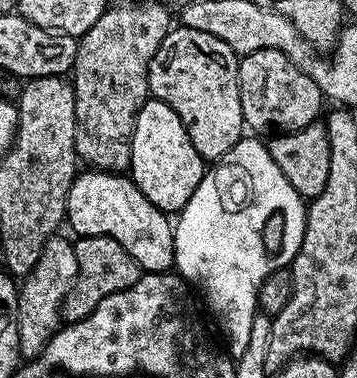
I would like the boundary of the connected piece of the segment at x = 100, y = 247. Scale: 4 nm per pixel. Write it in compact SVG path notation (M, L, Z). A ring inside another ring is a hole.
M82 236L73 244L73 249L77 259L77 276L61 303L61 318L65 324L87 318L87 314L91 314L103 298L119 290L127 290L127 286L134 284L143 274L135 258L131 258L131 254L127 254L127 250L123 250L123 246L119 246L119 242L110 236Z

